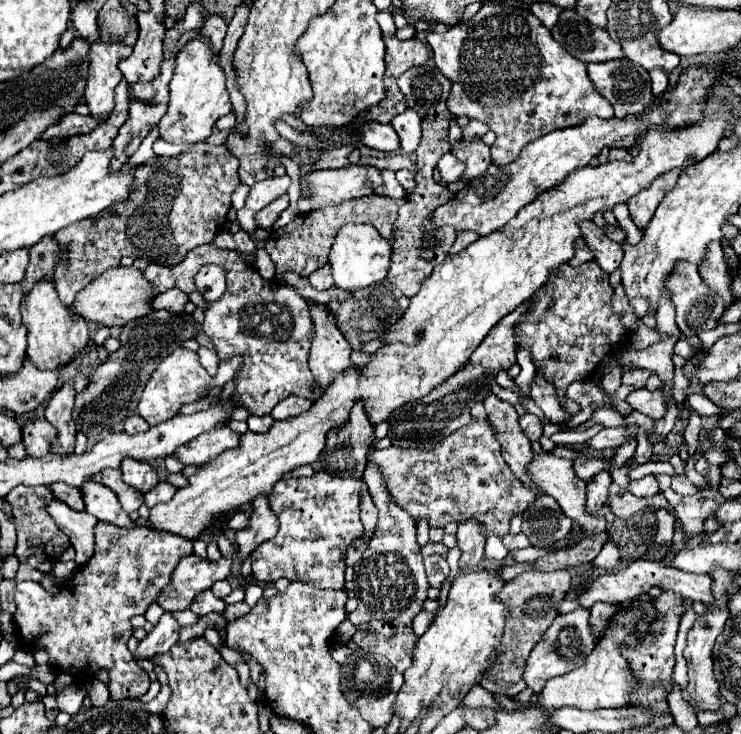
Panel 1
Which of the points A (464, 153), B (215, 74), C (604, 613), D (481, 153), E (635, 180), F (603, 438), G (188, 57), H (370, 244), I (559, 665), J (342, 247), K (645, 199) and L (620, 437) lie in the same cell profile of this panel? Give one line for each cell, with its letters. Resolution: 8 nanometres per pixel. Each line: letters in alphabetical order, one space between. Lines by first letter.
A D
B G
C
E
F L
H J
I
K

